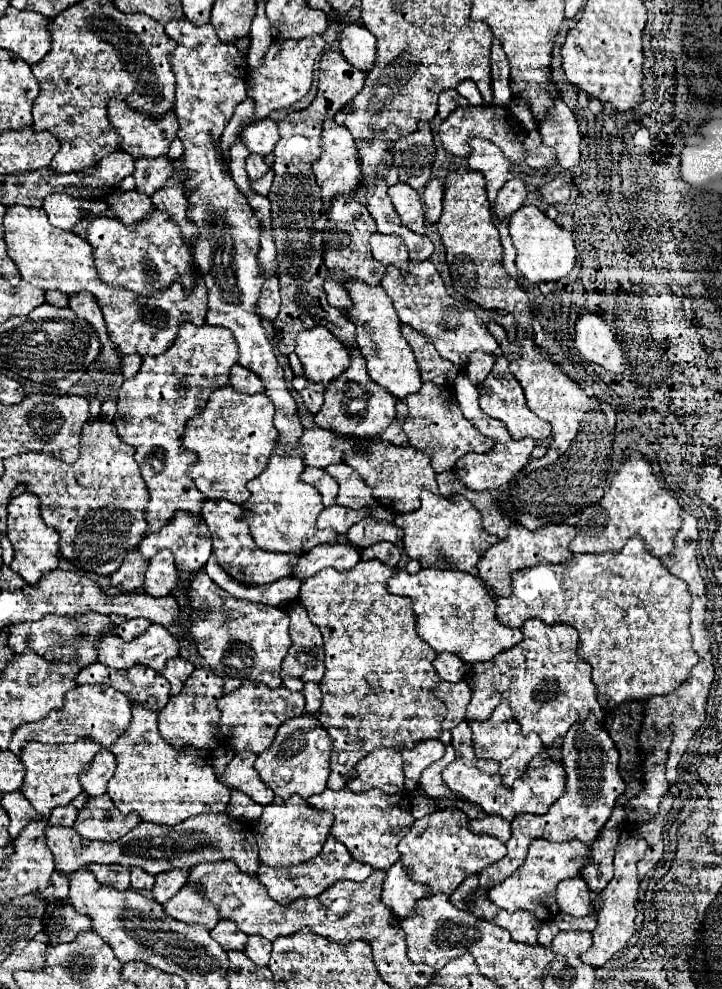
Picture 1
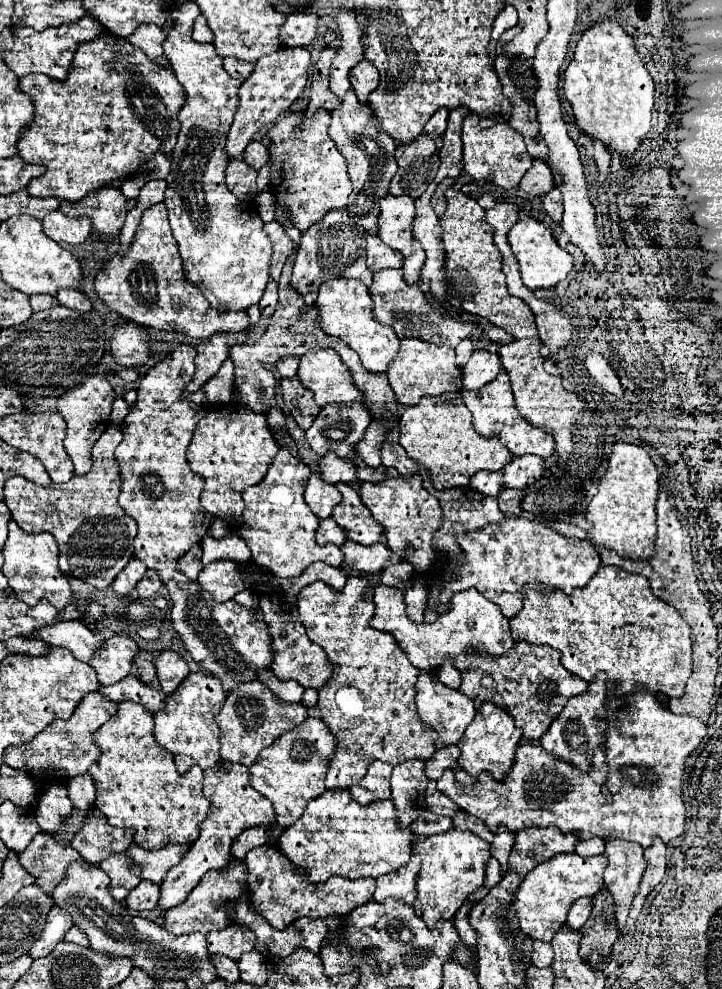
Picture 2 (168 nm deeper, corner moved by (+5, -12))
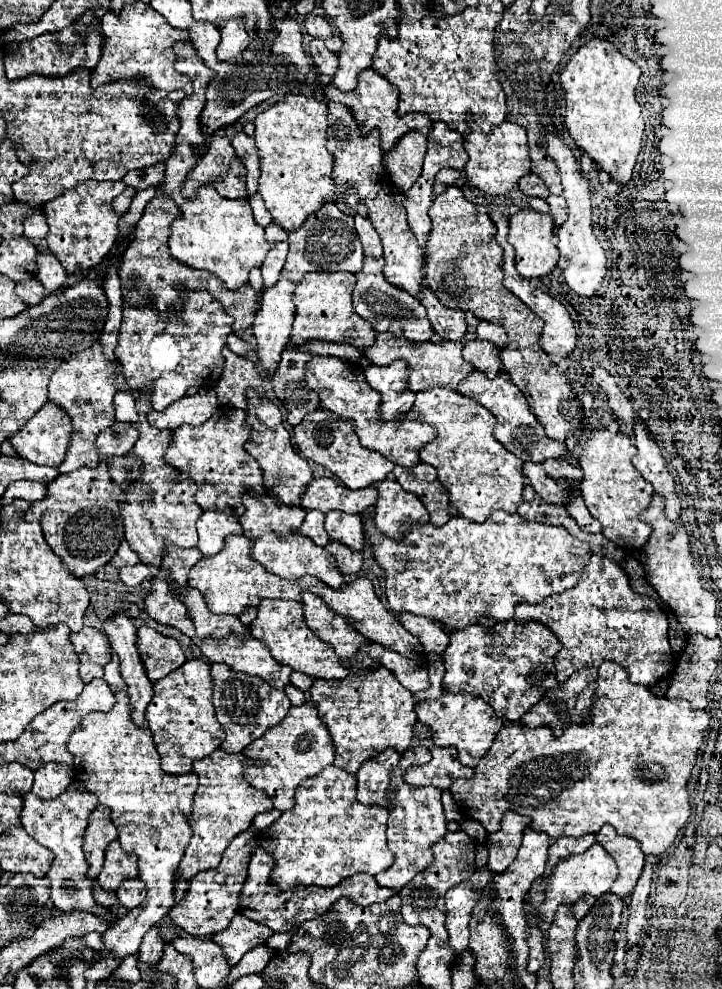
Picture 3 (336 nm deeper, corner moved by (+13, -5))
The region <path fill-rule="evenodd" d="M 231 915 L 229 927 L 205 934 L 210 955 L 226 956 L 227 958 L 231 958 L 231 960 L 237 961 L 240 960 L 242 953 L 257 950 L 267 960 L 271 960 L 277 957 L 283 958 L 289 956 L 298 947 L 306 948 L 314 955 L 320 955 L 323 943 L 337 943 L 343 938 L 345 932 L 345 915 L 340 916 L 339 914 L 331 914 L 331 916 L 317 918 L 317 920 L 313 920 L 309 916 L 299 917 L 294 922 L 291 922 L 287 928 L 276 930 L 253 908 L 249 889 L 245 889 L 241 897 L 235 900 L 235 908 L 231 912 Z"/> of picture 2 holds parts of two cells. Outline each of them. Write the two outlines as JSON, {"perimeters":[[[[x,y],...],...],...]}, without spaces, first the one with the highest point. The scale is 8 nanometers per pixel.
{"perimeters":[[[[245,889],[241,897],[235,900],[235,908],[231,912],[231,915],[231,924],[238,924],[254,932],[255,943],[253,950],[257,950],[257,952],[263,954],[267,960],[289,956],[298,947],[306,948],[314,955],[320,955],[323,943],[337,943],[343,938],[345,932],[345,915],[340,916],[339,914],[331,914],[331,916],[317,918],[317,920],[313,920],[309,916],[299,917],[294,922],[291,922],[287,928],[276,930],[276,928],[271,927],[270,923],[253,908],[249,896],[249,889]]],[[[231,924],[223,930],[205,934],[208,952],[214,956],[226,956],[240,960],[242,953],[254,949],[255,934],[238,924]]]]}

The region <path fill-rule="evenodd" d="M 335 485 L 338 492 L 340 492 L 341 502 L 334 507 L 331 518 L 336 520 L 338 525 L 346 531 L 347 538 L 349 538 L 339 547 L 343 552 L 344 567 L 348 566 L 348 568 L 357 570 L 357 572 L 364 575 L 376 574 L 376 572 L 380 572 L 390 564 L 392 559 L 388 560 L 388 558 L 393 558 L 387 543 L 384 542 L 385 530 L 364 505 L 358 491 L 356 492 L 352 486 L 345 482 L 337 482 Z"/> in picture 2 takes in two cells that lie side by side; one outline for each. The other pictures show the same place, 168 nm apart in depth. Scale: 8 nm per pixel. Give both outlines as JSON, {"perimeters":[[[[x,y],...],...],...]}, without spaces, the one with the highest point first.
{"perimeters":[[[[345,482],[335,483],[341,502],[336,505],[331,518],[346,531],[347,538],[364,546],[384,540],[385,530],[360,499],[358,491]]],[[[349,539],[339,548],[343,552],[344,567],[348,566],[364,575],[380,572],[390,564],[392,559],[388,560],[388,558],[393,558],[384,540],[371,546],[364,546]]]]}

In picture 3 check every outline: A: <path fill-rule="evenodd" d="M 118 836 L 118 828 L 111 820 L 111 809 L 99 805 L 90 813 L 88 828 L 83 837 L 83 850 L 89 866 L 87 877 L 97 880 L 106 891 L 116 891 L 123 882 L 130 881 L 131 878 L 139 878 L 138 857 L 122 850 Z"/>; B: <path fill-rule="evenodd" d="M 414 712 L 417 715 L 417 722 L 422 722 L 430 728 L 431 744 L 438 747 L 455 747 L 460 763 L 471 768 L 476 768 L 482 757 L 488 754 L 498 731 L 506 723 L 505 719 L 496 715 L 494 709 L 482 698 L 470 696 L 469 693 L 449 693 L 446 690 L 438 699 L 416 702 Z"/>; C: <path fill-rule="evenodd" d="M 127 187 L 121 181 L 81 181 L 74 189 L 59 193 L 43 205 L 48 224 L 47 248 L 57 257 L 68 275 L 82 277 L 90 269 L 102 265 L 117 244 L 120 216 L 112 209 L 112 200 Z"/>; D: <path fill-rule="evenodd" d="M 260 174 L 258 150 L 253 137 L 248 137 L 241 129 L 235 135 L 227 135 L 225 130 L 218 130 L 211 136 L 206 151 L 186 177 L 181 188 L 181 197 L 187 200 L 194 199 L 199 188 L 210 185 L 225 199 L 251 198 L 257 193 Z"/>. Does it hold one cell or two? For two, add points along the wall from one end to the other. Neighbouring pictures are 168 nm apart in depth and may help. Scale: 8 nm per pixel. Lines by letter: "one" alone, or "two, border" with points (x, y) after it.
A: two, border (117, 840), (112, 840), (105, 847), (103, 865), (96, 877), (97, 879)
B: one
C: one
D: two, border (230, 135), (235, 155), (246, 172), (244, 181), (247, 197)

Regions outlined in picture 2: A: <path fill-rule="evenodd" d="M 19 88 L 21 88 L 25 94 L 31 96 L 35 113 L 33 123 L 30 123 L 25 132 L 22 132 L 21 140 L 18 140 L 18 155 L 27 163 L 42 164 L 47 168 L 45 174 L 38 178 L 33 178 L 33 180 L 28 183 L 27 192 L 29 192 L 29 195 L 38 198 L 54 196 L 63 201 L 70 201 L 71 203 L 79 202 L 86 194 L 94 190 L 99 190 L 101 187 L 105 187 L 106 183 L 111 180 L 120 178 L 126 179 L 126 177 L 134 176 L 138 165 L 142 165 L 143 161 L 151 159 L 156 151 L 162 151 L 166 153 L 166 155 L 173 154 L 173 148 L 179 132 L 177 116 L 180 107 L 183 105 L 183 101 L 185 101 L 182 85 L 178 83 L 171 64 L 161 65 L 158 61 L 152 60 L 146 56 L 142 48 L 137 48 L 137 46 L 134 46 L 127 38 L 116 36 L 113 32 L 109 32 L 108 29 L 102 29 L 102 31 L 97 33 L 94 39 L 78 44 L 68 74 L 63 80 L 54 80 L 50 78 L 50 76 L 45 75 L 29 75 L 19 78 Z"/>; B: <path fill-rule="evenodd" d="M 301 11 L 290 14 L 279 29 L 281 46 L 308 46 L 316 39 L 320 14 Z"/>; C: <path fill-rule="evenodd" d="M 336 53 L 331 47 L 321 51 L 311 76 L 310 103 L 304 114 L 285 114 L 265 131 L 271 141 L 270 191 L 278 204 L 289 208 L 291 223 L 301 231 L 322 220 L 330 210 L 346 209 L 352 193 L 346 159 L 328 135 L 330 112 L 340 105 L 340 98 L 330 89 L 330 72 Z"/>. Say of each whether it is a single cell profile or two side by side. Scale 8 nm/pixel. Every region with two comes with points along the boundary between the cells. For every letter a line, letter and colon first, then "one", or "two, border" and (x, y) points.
A: one
B: one
C: two, border (329, 112), (321, 109), (310, 116), (303, 114)

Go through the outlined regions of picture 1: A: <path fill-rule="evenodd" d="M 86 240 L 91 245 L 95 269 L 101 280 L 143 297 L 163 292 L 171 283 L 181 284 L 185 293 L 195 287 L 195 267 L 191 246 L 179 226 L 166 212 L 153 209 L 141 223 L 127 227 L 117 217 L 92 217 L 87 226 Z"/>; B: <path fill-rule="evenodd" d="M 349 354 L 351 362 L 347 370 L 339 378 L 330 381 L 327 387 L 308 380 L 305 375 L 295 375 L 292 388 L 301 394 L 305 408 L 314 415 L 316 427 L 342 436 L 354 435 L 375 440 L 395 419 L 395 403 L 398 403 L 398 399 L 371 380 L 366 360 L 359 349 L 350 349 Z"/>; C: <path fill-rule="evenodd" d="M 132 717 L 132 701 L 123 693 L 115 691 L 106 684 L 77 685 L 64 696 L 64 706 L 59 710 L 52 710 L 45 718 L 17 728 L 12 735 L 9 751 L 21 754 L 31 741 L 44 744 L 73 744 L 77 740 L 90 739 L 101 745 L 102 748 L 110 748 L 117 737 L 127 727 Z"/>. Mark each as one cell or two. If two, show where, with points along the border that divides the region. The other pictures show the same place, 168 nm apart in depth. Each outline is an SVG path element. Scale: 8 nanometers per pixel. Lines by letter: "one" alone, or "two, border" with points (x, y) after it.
A: one
B: two, border (326, 387), (323, 393), (322, 406), (313, 414)
C: one

